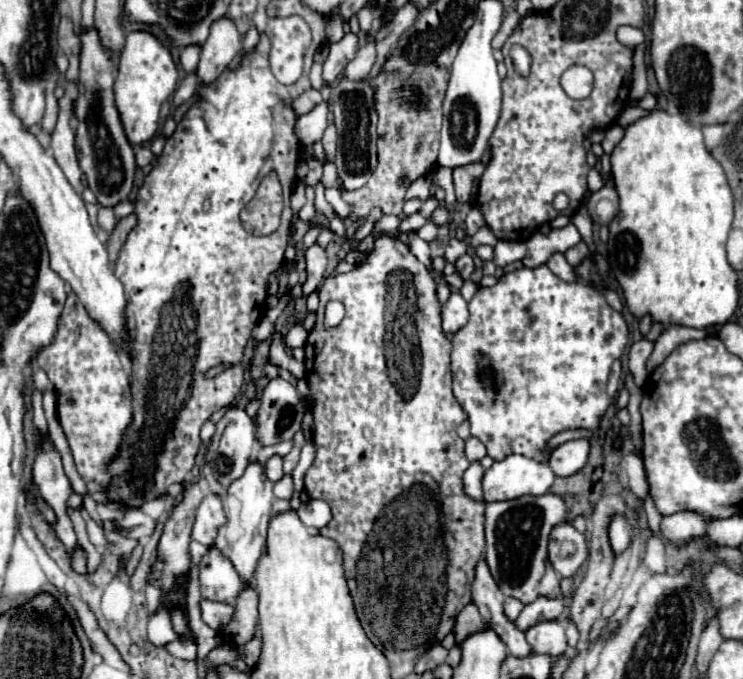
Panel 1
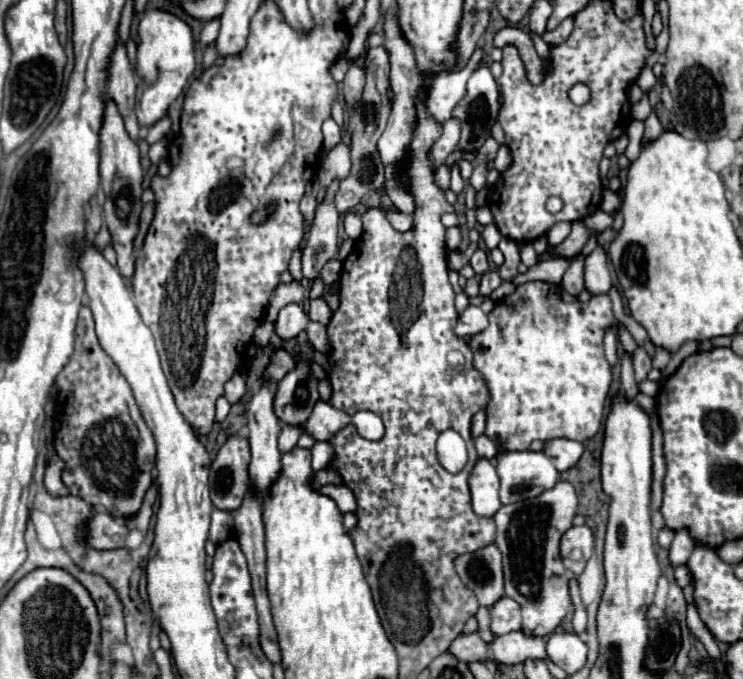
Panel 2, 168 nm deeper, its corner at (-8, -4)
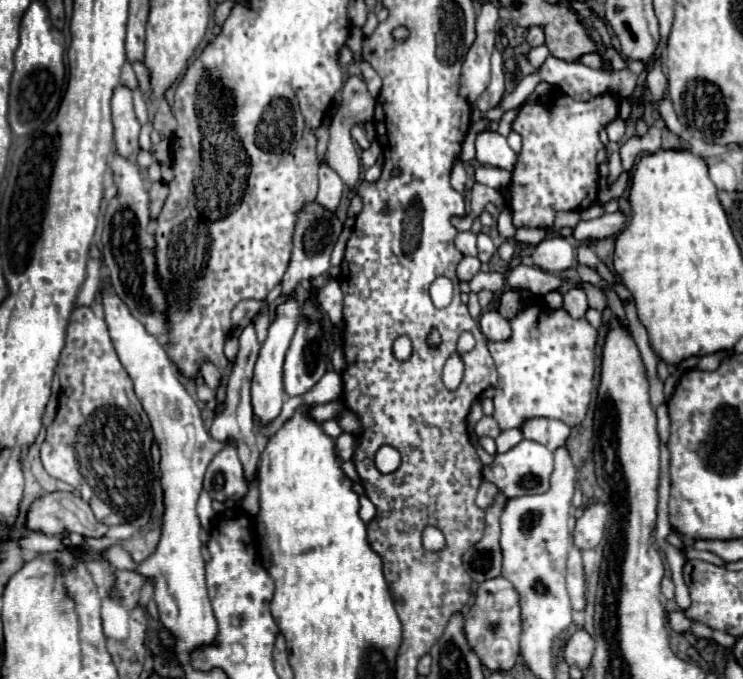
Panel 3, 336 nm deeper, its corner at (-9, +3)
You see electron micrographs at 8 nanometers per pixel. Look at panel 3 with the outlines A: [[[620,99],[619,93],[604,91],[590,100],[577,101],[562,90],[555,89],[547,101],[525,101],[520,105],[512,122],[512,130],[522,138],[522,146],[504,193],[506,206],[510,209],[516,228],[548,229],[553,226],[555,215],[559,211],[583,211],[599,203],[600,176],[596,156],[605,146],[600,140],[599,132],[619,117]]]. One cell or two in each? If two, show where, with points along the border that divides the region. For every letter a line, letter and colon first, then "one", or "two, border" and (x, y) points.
A: one

